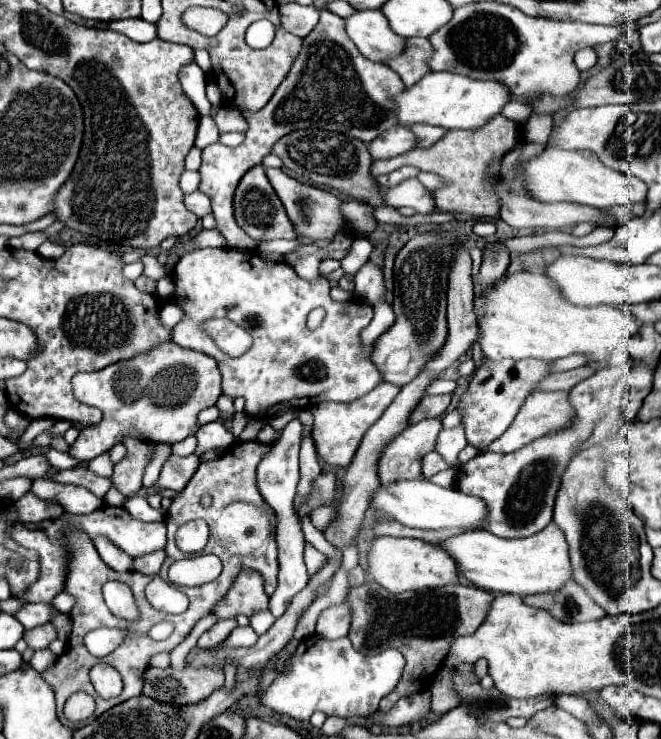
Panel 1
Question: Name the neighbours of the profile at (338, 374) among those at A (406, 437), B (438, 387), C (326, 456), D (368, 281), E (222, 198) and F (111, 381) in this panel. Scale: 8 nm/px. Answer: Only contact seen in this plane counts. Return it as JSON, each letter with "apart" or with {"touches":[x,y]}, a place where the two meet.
{"A":"apart","B":"apart","C":{"touches":[348,401]},"D":{"touches":[363,300]},"E":{"touches":[239,249]},"F":{"touches":[207,355]}}

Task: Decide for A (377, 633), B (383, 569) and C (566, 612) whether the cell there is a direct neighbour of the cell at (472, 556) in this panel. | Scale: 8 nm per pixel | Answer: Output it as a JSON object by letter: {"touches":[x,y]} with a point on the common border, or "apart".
{"A":{"touches":[478,587]},"B":{"touches":[450,558]},"C":{"touches":[548,591]}}

